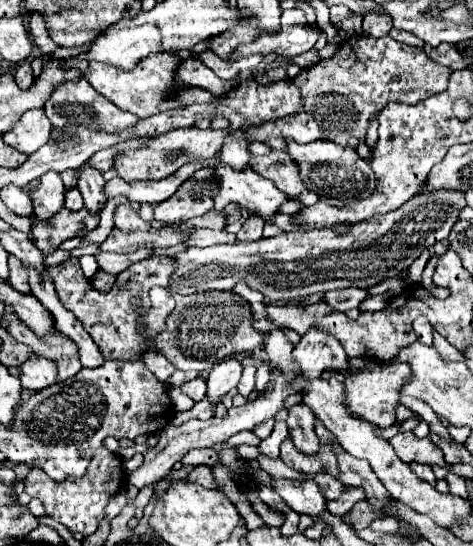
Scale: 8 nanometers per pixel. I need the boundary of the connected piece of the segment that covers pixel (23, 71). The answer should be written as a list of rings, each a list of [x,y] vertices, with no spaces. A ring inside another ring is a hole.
[[[22,63],[18,69],[16,69],[16,83],[20,89],[30,89],[34,77],[32,77],[32,69],[30,69],[30,63]]]

